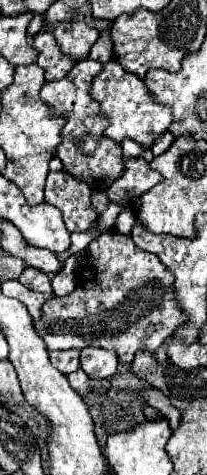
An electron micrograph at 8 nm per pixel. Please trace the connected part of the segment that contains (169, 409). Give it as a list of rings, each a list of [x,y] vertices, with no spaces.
[[[147,390],[143,392],[143,398],[149,402],[149,406],[157,408],[167,420],[169,420],[169,426],[171,430],[175,430],[179,426],[179,420],[181,420],[181,412],[167,400],[167,396],[163,396],[159,390]]]

